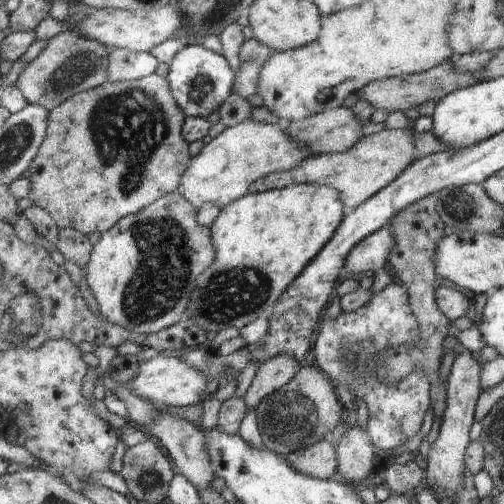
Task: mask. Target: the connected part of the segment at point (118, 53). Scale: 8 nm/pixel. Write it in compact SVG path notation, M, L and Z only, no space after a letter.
M112 48L109 52L109 80L107 82L133 82L155 74L157 68L159 68L159 60L153 54Z

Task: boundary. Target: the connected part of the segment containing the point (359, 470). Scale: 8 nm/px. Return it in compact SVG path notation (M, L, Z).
M345 426L335 448L336 475L339 479L349 484L356 484L367 478L373 455L376 452L366 430Z

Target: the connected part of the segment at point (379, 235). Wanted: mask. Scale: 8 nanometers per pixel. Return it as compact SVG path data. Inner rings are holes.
M383 225L379 230L368 234L363 240L359 240L349 250L349 254L343 260L343 266L347 273L351 272L351 274L365 272L365 270L375 272L383 267L385 260L387 261L393 244L395 244L395 240L391 236L389 225Z

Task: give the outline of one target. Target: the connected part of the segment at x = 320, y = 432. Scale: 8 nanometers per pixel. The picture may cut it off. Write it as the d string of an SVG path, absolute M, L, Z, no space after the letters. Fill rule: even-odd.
M314 365L298 367L295 376L261 399L254 411L263 447L282 457L329 437L340 418L344 418L344 409L338 401L334 385Z

